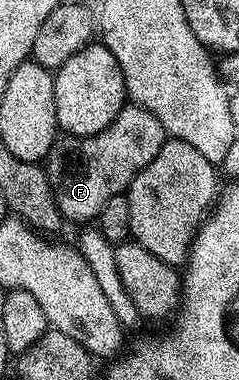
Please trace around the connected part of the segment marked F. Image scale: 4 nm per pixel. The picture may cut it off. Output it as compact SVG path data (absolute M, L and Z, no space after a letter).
M124 104L101 132L84 138L56 137L47 153L45 169L59 213L68 223L98 219L105 203L126 191L145 164L161 152L167 139L166 131L152 112L134 104Z

